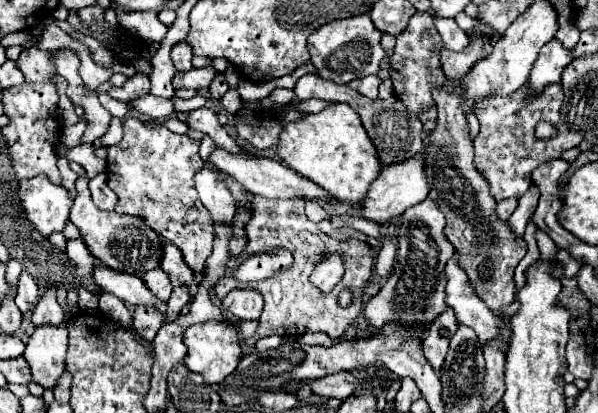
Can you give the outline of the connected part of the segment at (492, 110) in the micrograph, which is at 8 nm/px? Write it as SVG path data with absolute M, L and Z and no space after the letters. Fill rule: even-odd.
M524 86L516 90L510 96L492 96L480 100L480 106L476 106L474 114L480 122L480 132L474 138L474 150L476 150L476 168L484 174L492 188L492 196L500 202L510 196L522 196L530 184L532 184L532 170L540 166L542 162L548 162L552 158L560 158L564 150L570 150L574 146L580 146L582 134L576 134L576 130L568 130L560 118L560 106L562 106L562 86L548 86L532 106L524 106ZM540 120L550 120L558 126L558 136L552 140L538 140L534 136L534 126Z

